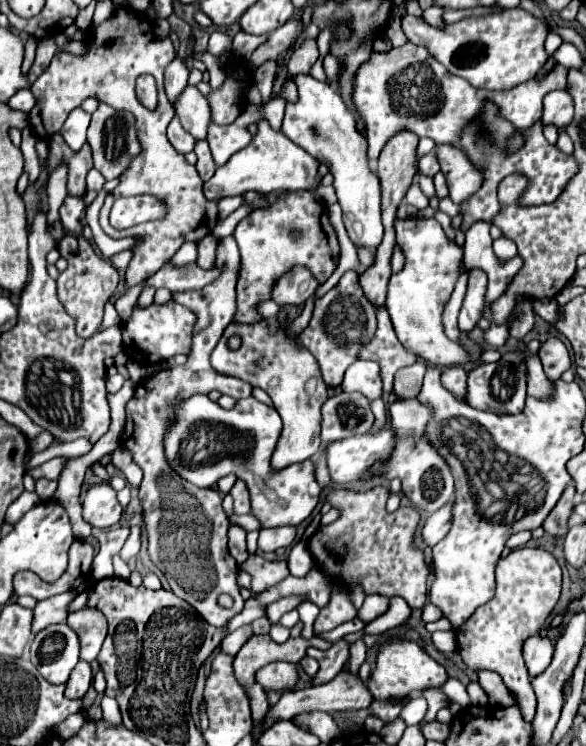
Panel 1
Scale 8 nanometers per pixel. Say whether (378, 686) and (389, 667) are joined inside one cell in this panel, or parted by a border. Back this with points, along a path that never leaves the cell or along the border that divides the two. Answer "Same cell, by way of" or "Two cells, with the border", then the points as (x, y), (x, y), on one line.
Same cell, by way of (384, 676)

